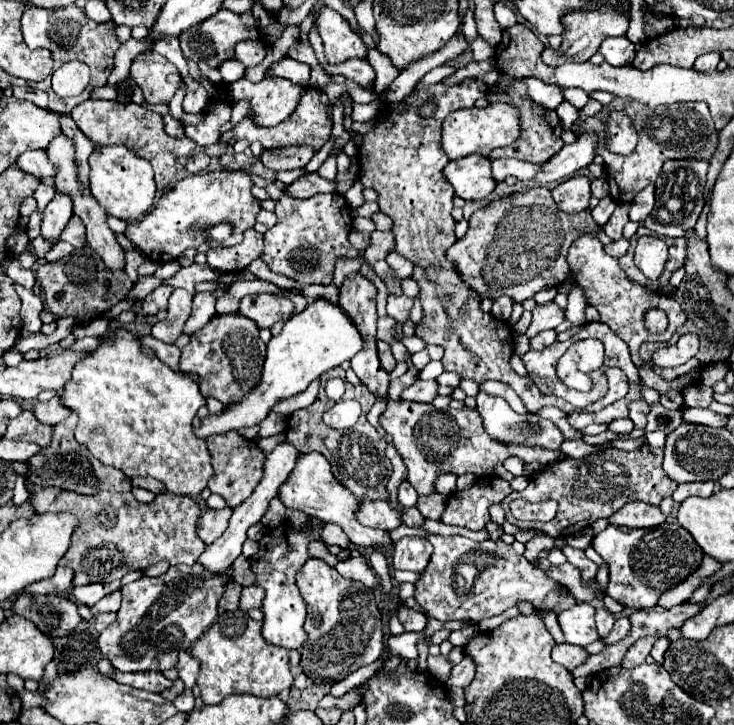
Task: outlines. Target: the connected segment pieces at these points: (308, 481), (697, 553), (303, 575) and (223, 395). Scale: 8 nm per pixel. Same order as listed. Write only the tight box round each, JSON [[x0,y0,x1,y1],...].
[[278,452,392,548],[592,522,704,608],[296,558,384,682],[180,314,266,402]]

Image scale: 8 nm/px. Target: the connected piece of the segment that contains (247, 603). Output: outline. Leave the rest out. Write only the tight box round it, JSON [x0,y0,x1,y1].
[240,586,264,610]

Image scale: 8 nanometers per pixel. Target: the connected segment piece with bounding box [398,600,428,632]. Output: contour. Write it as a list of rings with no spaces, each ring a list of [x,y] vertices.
[[[400,600],[400,604],[398,604],[398,618],[400,618],[402,626],[404,626],[408,632],[420,632],[420,630],[424,630],[424,626],[426,626],[426,622],[428,622],[428,618],[426,618],[424,614],[412,612],[402,600]]]

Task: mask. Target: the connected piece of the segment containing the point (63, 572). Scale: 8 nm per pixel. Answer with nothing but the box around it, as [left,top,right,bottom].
[26,568,72,596]

